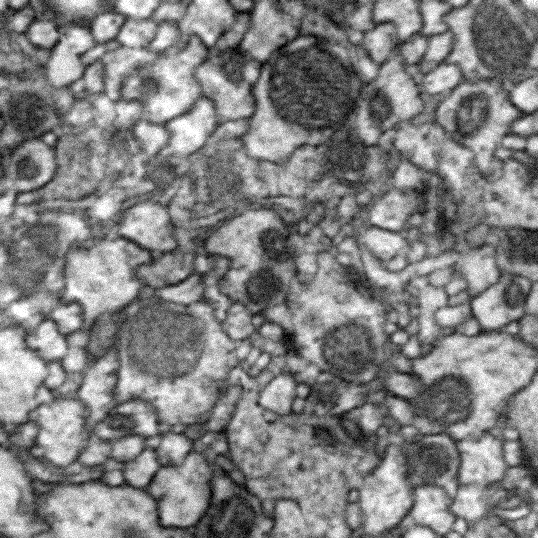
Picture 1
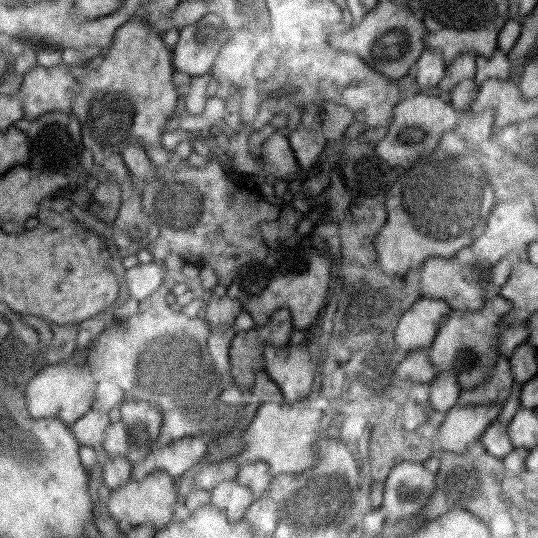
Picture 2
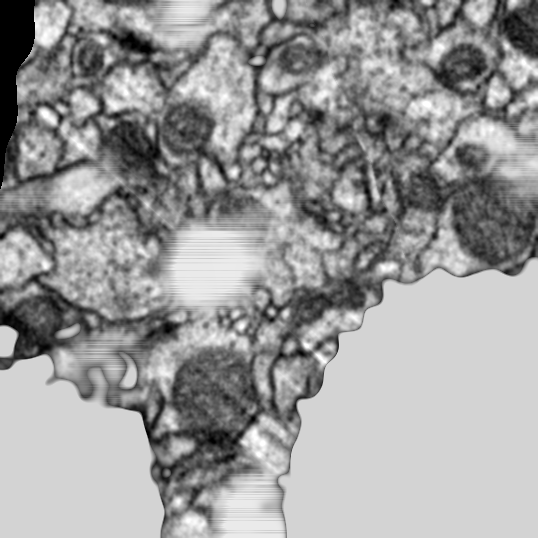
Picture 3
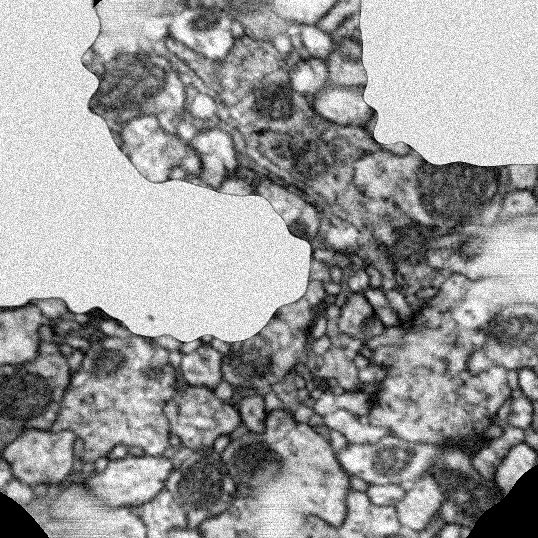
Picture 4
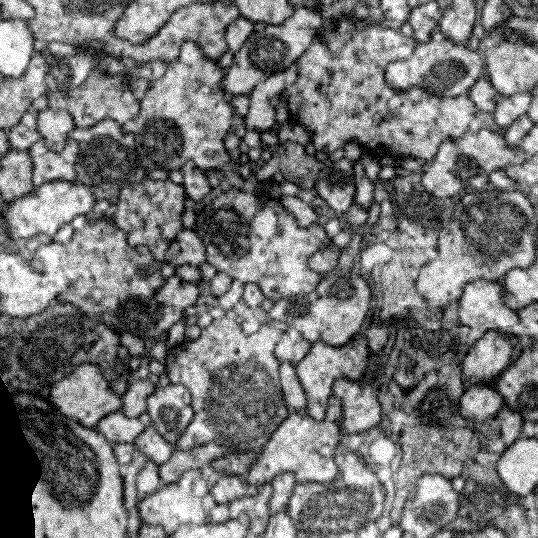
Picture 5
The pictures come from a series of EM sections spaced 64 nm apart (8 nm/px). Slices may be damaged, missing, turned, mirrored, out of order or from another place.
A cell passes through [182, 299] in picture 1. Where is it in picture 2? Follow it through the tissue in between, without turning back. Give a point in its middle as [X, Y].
[218, 343]

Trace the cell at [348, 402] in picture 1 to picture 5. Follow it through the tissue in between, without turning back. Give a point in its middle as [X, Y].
[186, 249]

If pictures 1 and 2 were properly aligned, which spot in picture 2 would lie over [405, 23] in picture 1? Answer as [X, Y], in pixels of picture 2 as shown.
[491, 95]

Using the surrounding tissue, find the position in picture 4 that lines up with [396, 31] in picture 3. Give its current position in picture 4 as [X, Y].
[481, 396]

